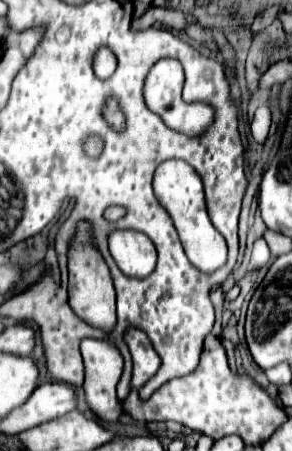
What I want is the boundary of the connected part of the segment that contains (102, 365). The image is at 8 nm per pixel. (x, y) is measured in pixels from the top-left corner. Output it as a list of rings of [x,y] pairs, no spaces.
[[[93,338],[83,339],[80,343],[80,351],[85,362],[85,386],[83,386],[85,402],[89,410],[95,412],[103,422],[115,424],[123,414],[121,402],[117,400],[117,394],[115,394],[115,386],[123,372],[123,356],[115,344],[109,341],[93,340]]]

